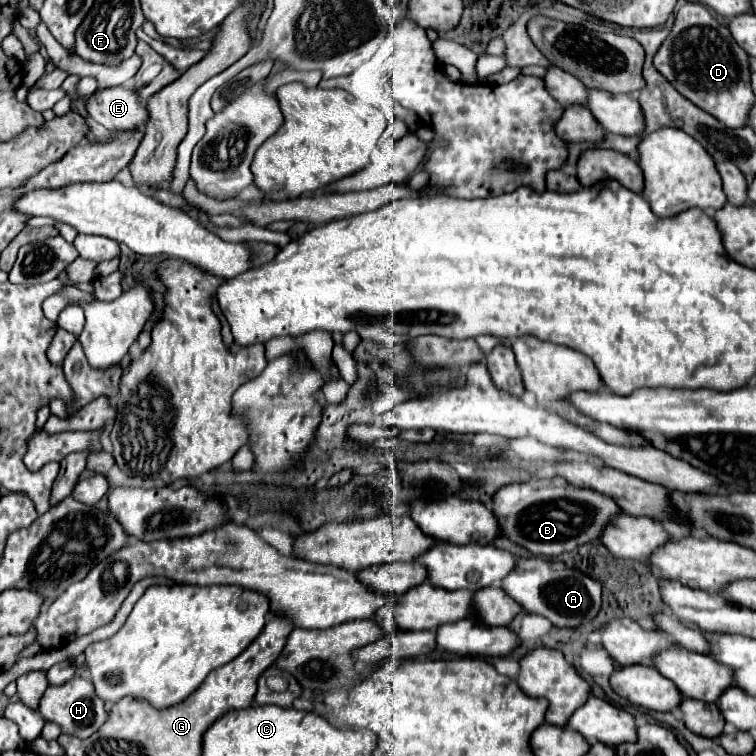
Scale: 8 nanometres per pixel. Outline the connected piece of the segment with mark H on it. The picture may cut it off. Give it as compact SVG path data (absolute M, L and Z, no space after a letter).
M74 676L72 680L68 680L68 684L62 684L60 688L48 688L40 702L38 712L44 716L44 720L58 724L64 734L72 734L82 740L90 738L108 718L104 702L96 696L92 682L84 680L80 676Z

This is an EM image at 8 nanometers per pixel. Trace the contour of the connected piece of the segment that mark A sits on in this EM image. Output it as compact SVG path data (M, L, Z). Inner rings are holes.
M520 558L512 576L502 580L502 588L522 604L524 610L548 618L556 628L578 628L590 624L600 612L600 582L582 574L580 570L568 568L564 562L544 558Z

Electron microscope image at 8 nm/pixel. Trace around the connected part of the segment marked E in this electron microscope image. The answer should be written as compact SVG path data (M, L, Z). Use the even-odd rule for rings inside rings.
M132 86L98 90L86 98L86 108L96 122L112 133L140 130L150 118L148 108L140 104L140 96Z

